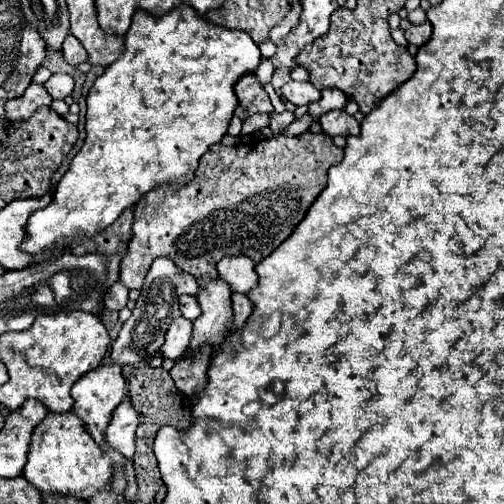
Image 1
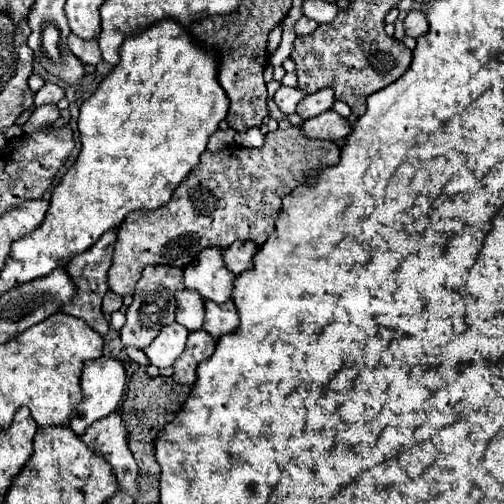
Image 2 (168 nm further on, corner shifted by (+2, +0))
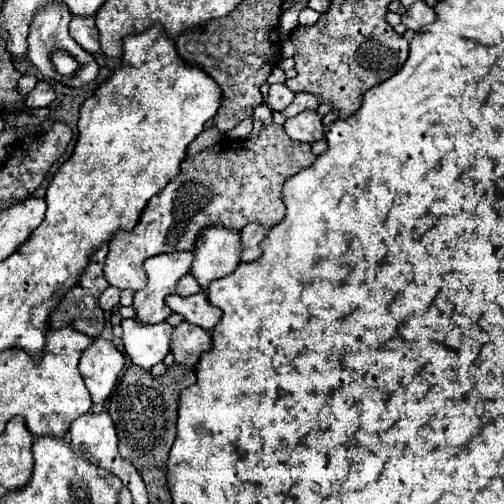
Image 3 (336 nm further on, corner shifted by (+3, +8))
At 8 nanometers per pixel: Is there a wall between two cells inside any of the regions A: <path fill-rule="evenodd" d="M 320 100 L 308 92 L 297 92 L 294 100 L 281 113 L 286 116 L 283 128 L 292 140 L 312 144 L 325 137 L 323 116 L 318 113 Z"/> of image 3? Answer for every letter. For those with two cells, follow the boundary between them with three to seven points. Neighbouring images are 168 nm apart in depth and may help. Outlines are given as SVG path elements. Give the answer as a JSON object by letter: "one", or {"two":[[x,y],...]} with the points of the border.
{"A":{"two":[[316,110],[304,110],[287,118]]}}

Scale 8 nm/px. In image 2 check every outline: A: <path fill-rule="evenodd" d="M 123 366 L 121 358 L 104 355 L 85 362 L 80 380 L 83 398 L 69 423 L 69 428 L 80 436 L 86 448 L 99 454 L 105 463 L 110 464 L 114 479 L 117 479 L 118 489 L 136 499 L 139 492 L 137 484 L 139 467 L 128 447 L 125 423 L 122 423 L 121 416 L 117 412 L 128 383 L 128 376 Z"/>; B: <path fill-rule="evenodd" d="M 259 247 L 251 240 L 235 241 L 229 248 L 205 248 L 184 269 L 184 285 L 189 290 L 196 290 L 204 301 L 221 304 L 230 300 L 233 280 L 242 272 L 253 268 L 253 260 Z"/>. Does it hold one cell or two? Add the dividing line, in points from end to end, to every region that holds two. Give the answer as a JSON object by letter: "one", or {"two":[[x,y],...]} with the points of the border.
{"A":{"two":[[116,412],[113,411],[97,419],[80,436]]},"B":{"two":[[224,249],[223,259],[225,266],[235,276]]}}

